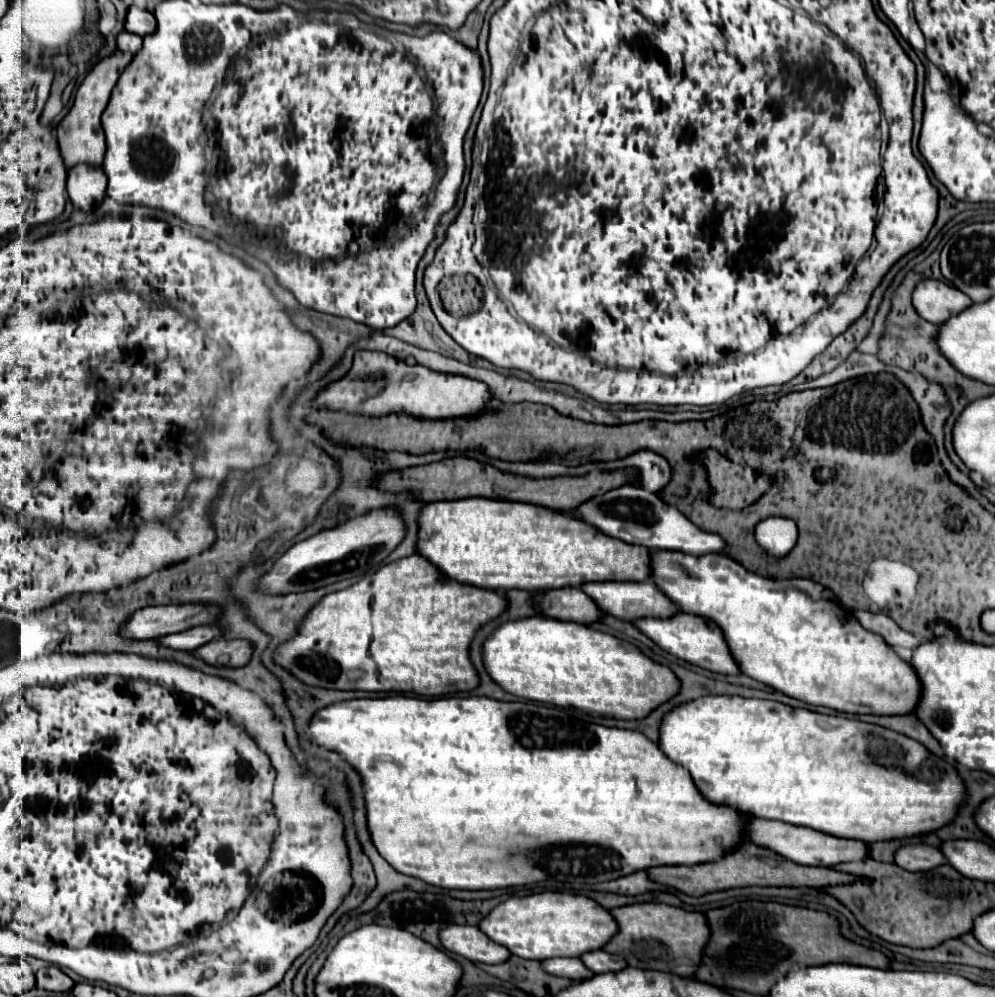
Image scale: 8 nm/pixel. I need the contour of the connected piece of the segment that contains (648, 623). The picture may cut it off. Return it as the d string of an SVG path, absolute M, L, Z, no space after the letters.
M678 613L674 617L668 619L638 619L634 621L634 625L648 635L654 643L658 643L662 649L666 649L668 653L698 665L702 669L714 671L714 673L722 673L722 675L740 675L740 667L738 663L734 663L734 657L730 655L730 649L726 647L726 639L722 635L722 629L716 623L710 623L706 617L698 617L698 615L690 615L690 613Z

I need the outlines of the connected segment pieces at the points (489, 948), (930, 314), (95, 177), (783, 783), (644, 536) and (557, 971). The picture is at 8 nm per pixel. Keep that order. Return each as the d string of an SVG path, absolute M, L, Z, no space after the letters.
M450 925L440 931L440 941L448 951L468 957L474 963L494 965L504 963L510 957L506 947L494 943L476 925Z
M928 279L914 291L916 311L934 325L944 323L950 315L958 315L958 311L964 311L968 305L972 305L972 299L946 281Z
M78 163L68 171L68 195L78 209L90 211L106 197L106 173L102 167L86 167Z
M708 695L708 697L700 697L696 701L684 703L664 717L662 727L660 727L660 749L672 761L676 761L678 765L682 765L690 771L700 793L712 803L730 805L738 811L752 813L762 819L776 819L776 821L792 823L792 825L804 825L804 827L812 827L816 831L824 831L828 835L846 837L846 839L862 839L866 843L906 839L906 837L916 837L916 835L926 835L926 833L938 831L954 821L960 805L964 803L964 795L966 795L966 787L964 787L960 773L944 757L932 755L922 743L918 743L902 733L896 733L896 731L880 727L880 725L856 721L856 719L846 719L846 717L838 717L838 715L822 715L822 713L814 713L808 709L794 709L794 707L788 707L788 705L782 705L776 701L764 701L764 699L744 699L744 697L736 697L736 695L734 697Z
M624 485L624 487L612 489L606 495L600 495L582 503L572 513L576 519L596 525L606 535L612 535L632 545L644 545L648 549L668 549L668 551L682 551L692 555L726 551L726 541L722 537L718 537L716 533L698 529L676 507L664 503L656 493L650 493L636 485Z
M564 957L564 959L546 959L542 963L542 967L552 975L574 979L574 981L584 981L584 979L594 977L594 973L588 967L584 967L584 963L578 957L572 957L572 959L568 959L568 957Z

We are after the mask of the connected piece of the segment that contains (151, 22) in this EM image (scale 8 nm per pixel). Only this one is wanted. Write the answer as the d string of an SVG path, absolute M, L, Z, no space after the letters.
M132 5L128 9L128 15L126 15L126 23L124 23L124 29L130 31L130 33L138 33L138 35L150 35L156 31L156 19L150 11L146 9L138 9L136 5Z

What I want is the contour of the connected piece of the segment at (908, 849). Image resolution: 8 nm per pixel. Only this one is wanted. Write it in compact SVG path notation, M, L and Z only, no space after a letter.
M918 843L918 845L904 845L896 851L896 865L906 871L930 871L934 867L946 865L946 857L940 849Z

